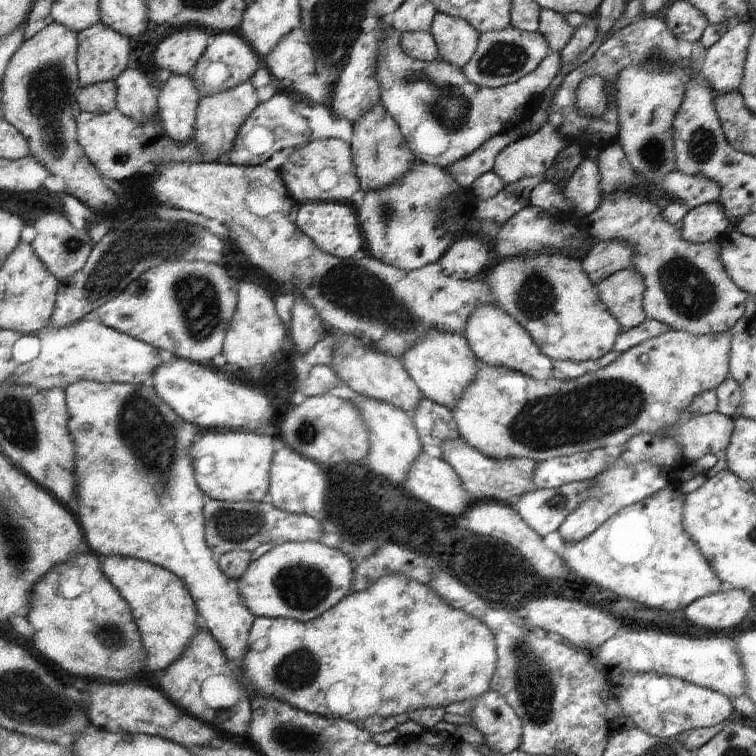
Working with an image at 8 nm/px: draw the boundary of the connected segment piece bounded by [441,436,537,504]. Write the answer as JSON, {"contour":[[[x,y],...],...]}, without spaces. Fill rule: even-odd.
{"contour":[[[460,436],[452,438],[452,440],[444,440],[441,449],[444,460],[452,466],[454,472],[462,480],[462,488],[468,490],[475,500],[498,501],[509,504],[515,498],[536,488],[533,478],[537,463],[533,460],[525,458],[507,458],[504,460],[486,458],[482,452],[474,450]]]}

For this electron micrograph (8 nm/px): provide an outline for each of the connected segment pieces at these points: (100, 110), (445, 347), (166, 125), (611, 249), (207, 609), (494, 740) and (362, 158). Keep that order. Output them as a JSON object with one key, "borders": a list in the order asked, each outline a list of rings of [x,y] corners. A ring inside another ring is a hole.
{"borders":[[[[113,81],[90,84],[80,89],[74,103],[80,111],[94,114],[108,114],[116,108],[116,88]]],[[[436,328],[426,332],[410,350],[406,350],[401,363],[422,395],[448,410],[451,410],[452,406],[460,400],[460,396],[466,392],[466,388],[472,384],[480,364],[463,336],[436,330]]],[[[170,74],[162,88],[155,87],[158,100],[158,119],[166,136],[176,142],[184,144],[194,138],[196,124],[196,110],[200,94],[191,75],[180,76]]],[[[605,240],[594,245],[589,254],[582,260],[582,270],[590,278],[590,282],[596,287],[615,272],[632,267],[634,248],[630,244]]],[[[82,380],[64,388],[68,408],[68,432],[74,440],[76,500],[69,509],[83,530],[89,551],[101,556],[125,556],[150,562],[173,572],[190,591],[201,624],[220,644],[236,668],[248,650],[248,637],[255,616],[244,606],[235,579],[228,578],[217,563],[217,555],[205,541],[205,494],[196,482],[189,447],[201,430],[180,418],[149,385],[100,383]]],[[[492,690],[476,698],[473,705],[472,725],[484,736],[486,750],[500,754],[518,751],[522,742],[523,726],[514,709],[503,696]]],[[[380,103],[376,104],[374,108],[370,108],[362,118],[356,120],[356,124],[353,124],[350,148],[354,166],[356,166],[356,178],[360,183],[360,189],[364,191],[380,190],[384,186],[390,186],[394,180],[400,180],[406,172],[410,172],[417,163],[398,124]]]]}

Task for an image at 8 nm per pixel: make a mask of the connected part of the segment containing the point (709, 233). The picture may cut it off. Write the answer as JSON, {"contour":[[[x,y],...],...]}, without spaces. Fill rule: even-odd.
{"contour":[[[708,203],[690,209],[676,227],[685,241],[700,244],[725,236],[730,221],[722,207]]]}

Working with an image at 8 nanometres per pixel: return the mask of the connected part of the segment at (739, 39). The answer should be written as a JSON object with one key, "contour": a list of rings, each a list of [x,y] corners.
{"contour":[[[736,23],[706,49],[701,74],[712,89],[724,93],[740,86],[753,32],[750,23]]]}

